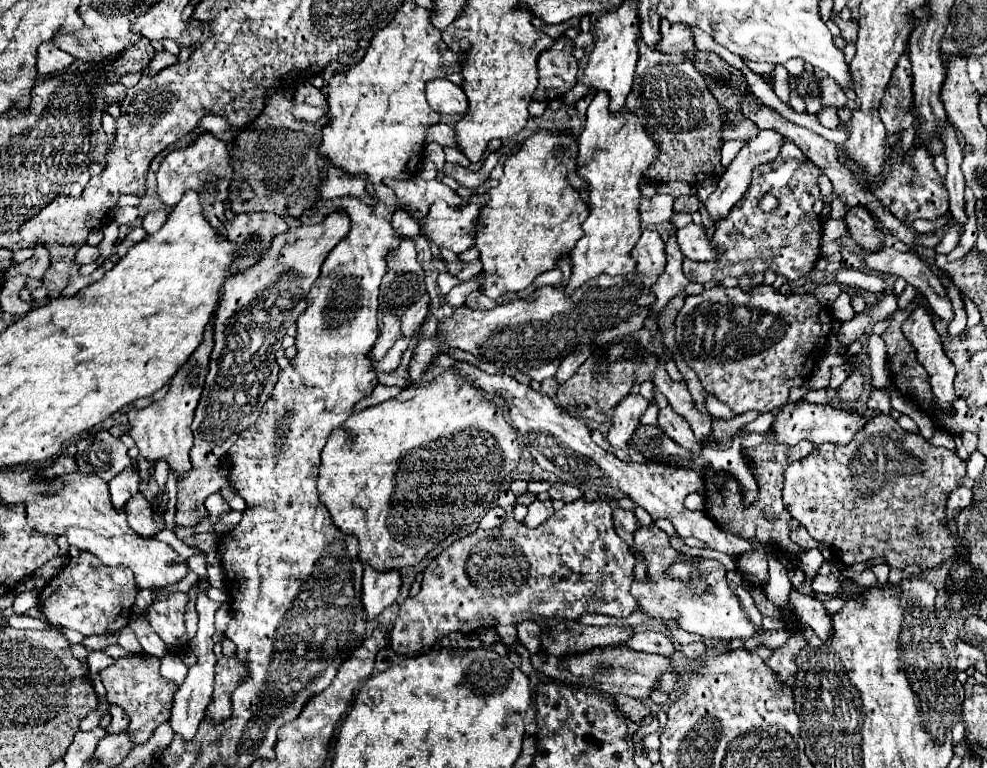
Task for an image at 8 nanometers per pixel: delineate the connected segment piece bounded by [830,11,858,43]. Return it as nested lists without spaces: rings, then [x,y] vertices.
[[[832,11],[830,19],[840,27],[840,35],[846,43],[856,43],[856,35],[858,35],[858,25],[850,19],[850,21],[844,21],[836,11]]]

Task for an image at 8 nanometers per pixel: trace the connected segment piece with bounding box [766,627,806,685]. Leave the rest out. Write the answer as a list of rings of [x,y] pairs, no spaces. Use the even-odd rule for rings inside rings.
[[[794,627],[792,629],[792,637],[790,641],[786,641],[782,647],[774,649],[774,653],[766,659],[766,665],[778,675],[778,679],[786,685],[794,683],[796,677],[796,665],[792,663],[792,659],[800,653],[802,645],[806,645],[806,641],[802,641],[800,631]]]

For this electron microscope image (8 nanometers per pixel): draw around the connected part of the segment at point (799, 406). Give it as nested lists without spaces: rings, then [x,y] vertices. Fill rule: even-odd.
[[[798,401],[798,403],[788,403],[780,409],[780,413],[776,415],[774,423],[772,423],[772,431],[774,431],[774,443],[780,445],[796,445],[798,441],[812,441],[814,445],[820,443],[836,443],[836,445],[846,445],[854,439],[854,435],[866,425],[866,417],[858,415],[858,413],[848,413],[842,409],[834,409],[830,405],[814,405],[814,403],[806,403],[806,401]]]

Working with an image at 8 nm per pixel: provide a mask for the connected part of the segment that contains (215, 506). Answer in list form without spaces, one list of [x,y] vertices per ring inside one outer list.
[[[220,493],[210,495],[204,505],[206,505],[206,509],[208,509],[210,515],[224,515],[224,513],[230,511],[230,505],[226,503],[226,499],[224,499]]]

